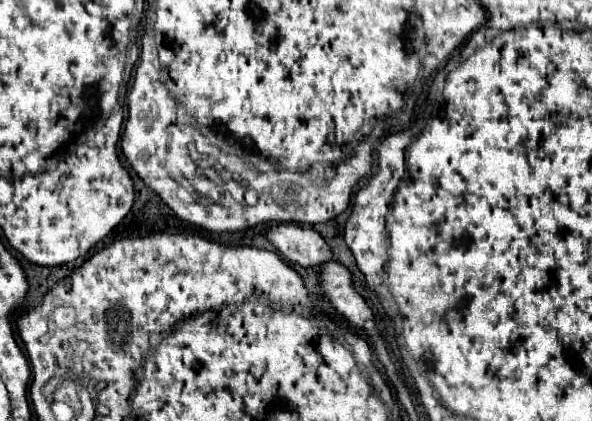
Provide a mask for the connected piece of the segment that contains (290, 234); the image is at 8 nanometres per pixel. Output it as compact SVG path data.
M278 224L278 226L272 226L268 232L266 232L266 238L280 250L280 254L284 254L286 260L294 262L294 264L300 264L300 266L322 266L326 262L332 262L334 260L334 254L332 254L332 248L326 244L326 240L312 228L300 228L296 224Z

